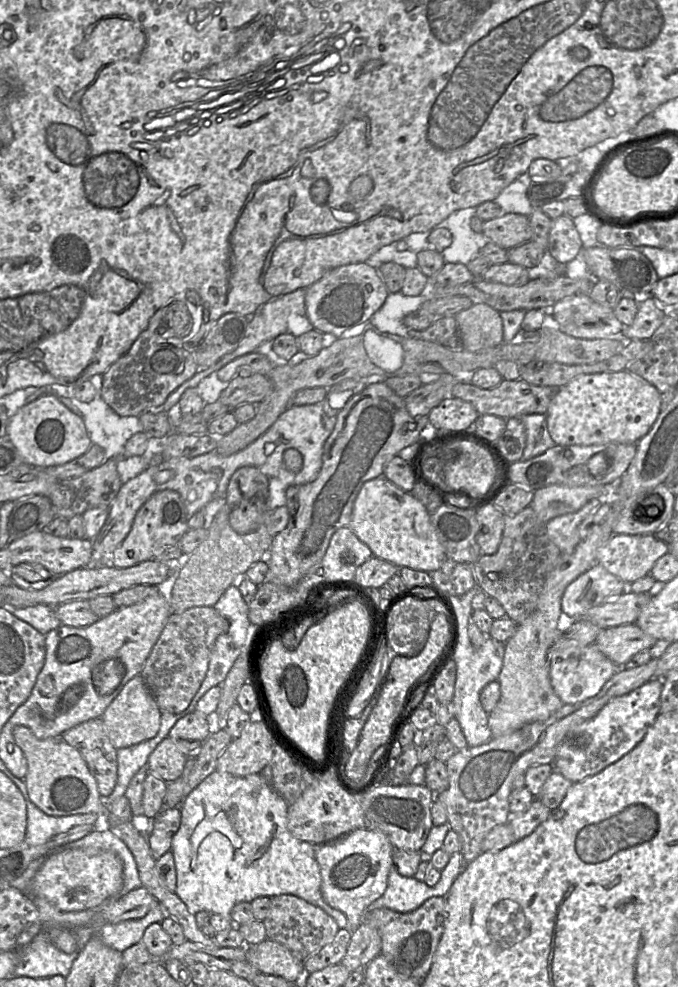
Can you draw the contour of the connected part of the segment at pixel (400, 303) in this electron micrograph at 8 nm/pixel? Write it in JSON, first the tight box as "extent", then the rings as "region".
{"extent":[368,291,426,338],"region":[[[400,291],[389,292],[384,304],[371,316],[368,324],[382,332],[407,338],[409,329],[404,325],[403,319],[417,311],[425,300],[426,292],[416,297],[405,296]]]}

